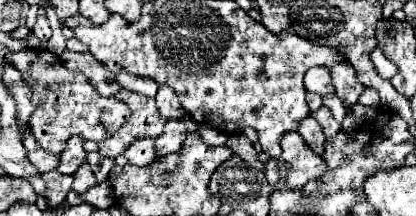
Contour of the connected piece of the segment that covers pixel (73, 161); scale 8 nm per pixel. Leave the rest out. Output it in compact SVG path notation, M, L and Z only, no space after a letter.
M71 136L65 144L65 150L59 154L59 166L57 170L61 174L75 174L77 168L85 162L87 152L83 150L83 140L77 136Z

